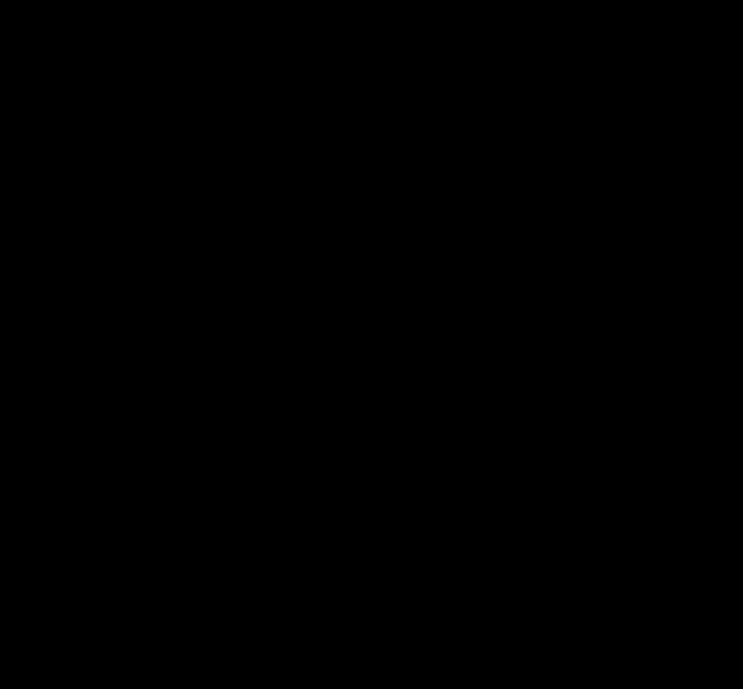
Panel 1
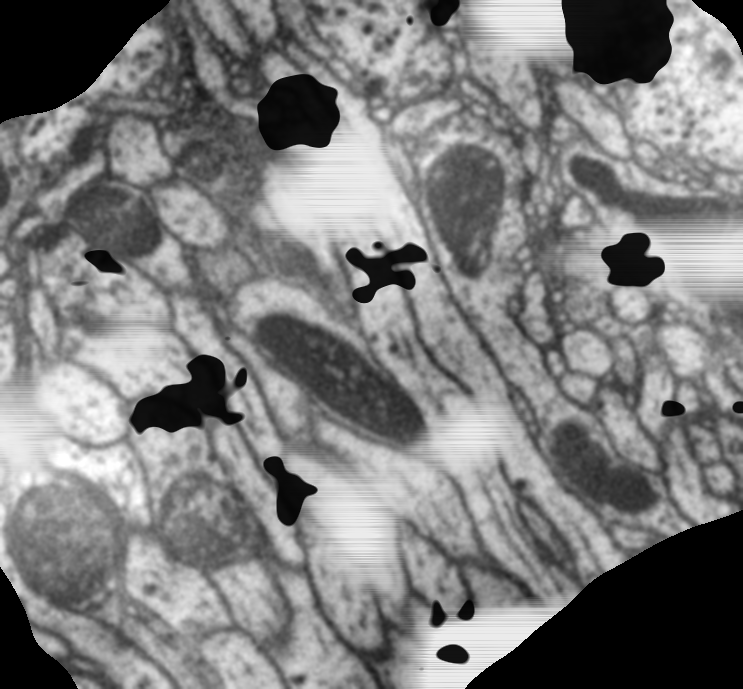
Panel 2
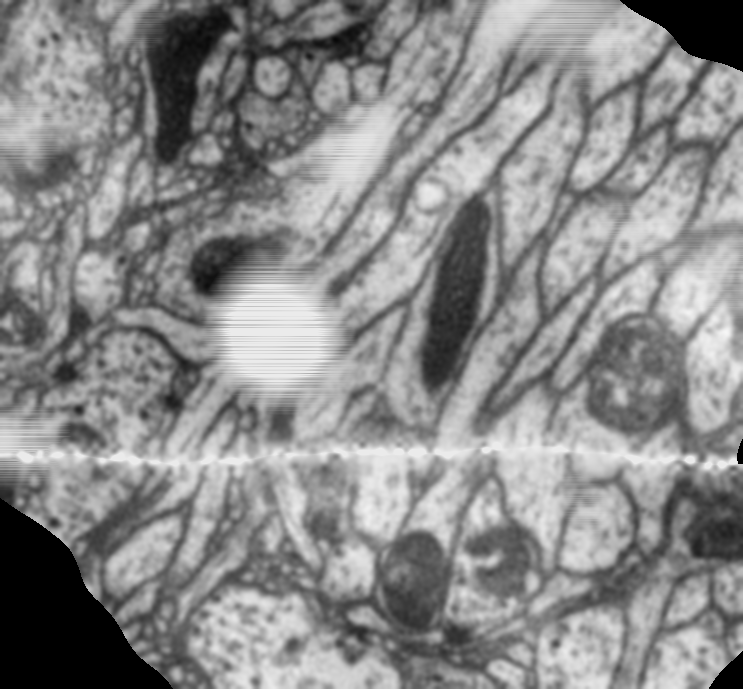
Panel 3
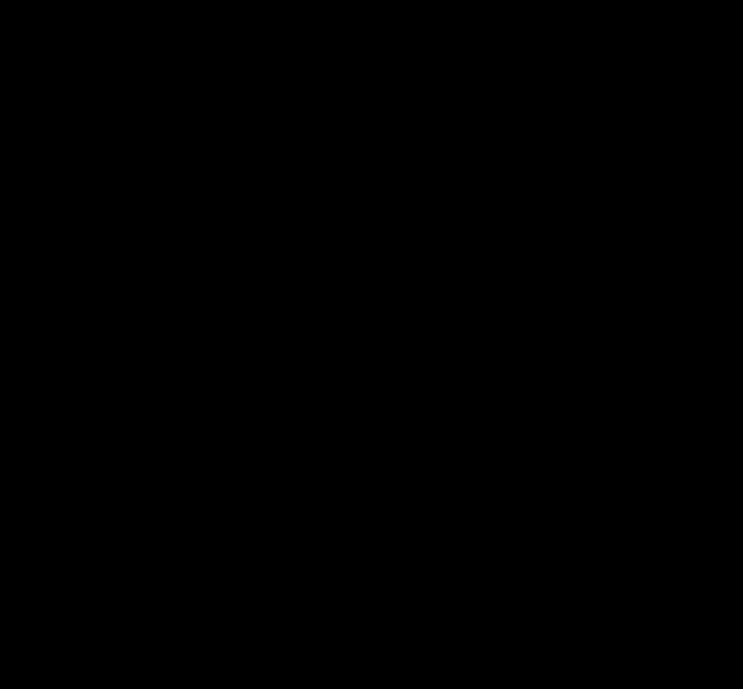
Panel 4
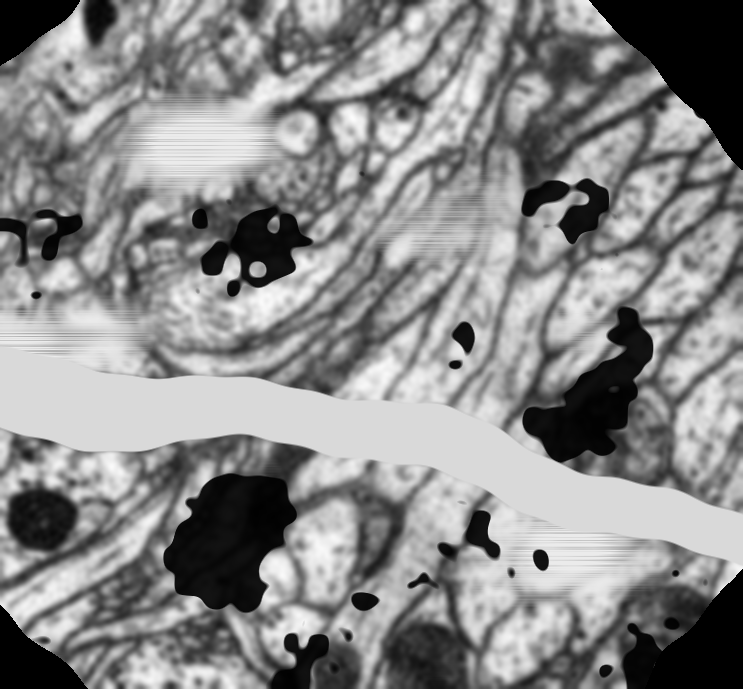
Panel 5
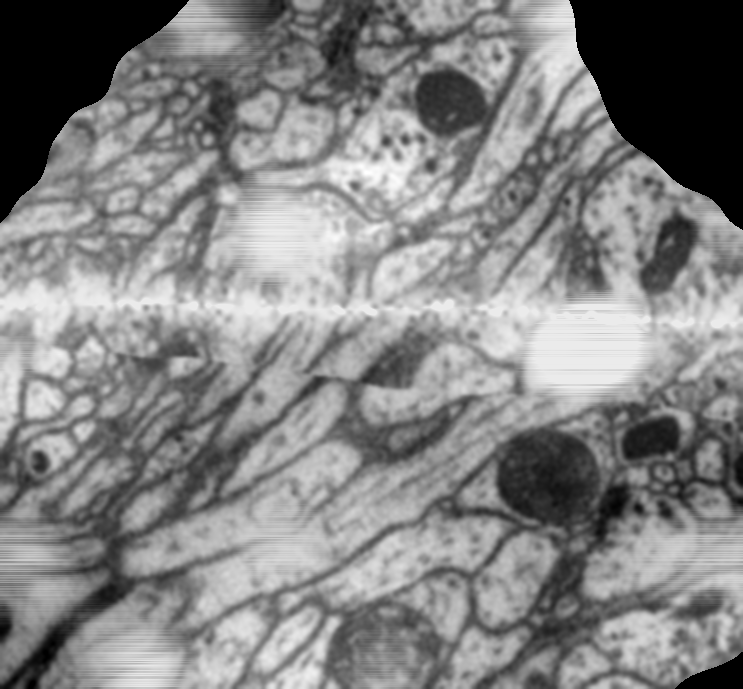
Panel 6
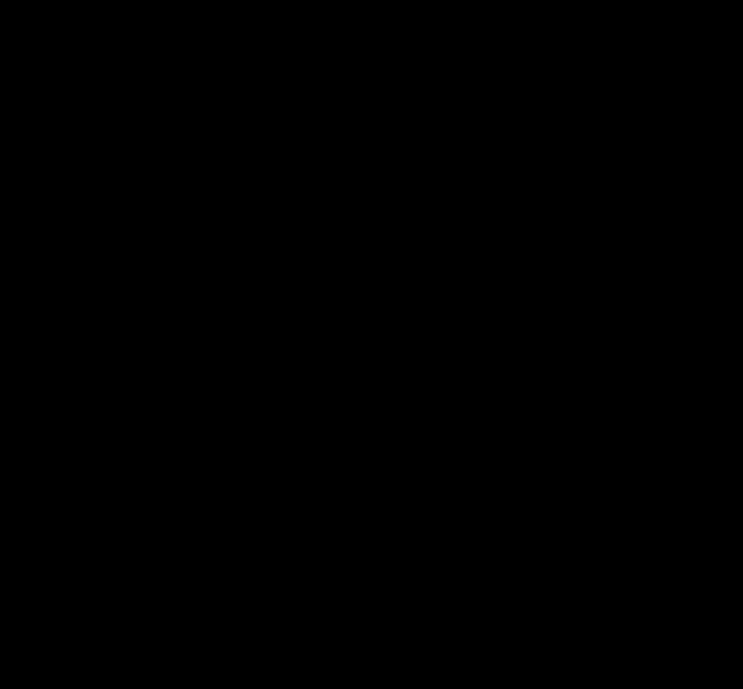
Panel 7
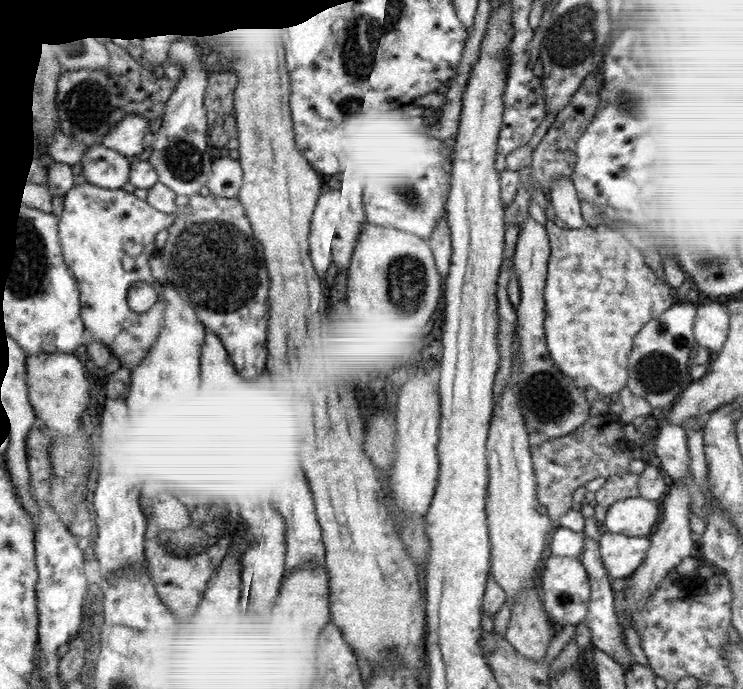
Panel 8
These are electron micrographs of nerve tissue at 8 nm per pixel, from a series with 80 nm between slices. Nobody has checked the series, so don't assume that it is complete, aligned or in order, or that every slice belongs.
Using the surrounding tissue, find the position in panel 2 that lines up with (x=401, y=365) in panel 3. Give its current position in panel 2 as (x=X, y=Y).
(x=308, y=311)

